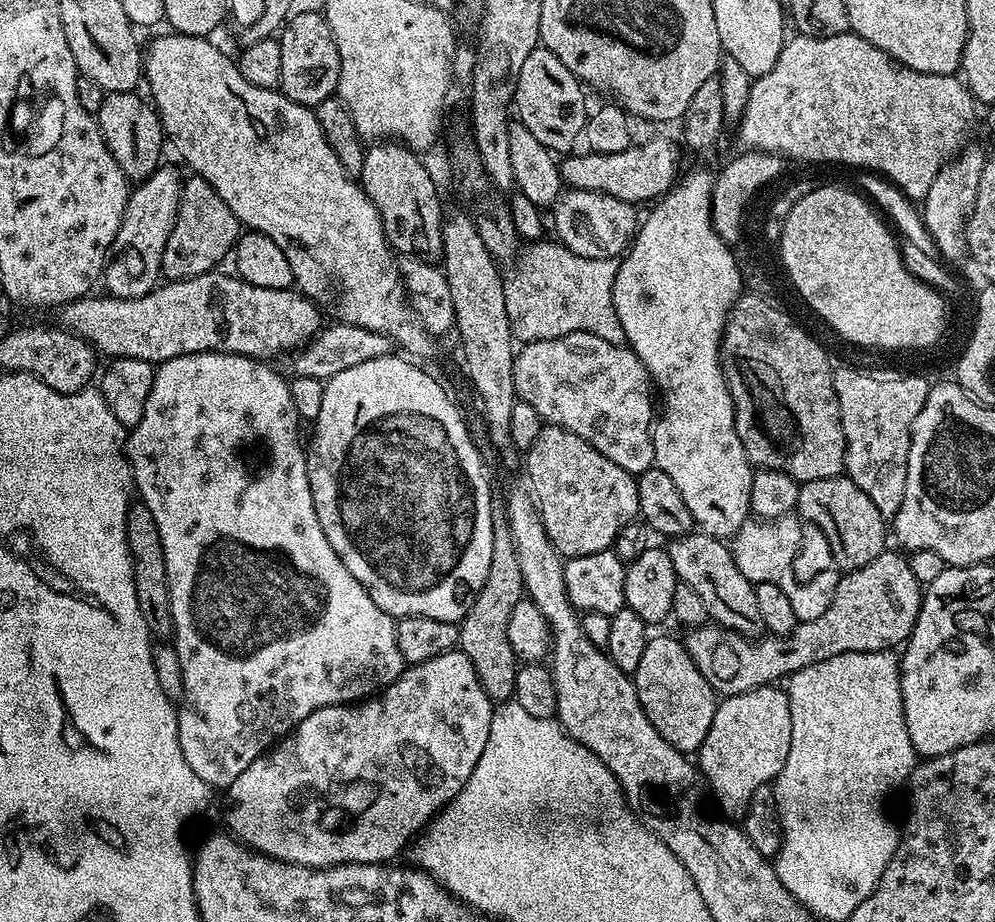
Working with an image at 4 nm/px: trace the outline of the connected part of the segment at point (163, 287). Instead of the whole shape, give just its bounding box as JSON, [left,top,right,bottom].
[58,270,322,366]

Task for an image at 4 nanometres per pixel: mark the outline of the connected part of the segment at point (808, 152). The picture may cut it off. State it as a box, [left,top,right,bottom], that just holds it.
[738,30,976,202]

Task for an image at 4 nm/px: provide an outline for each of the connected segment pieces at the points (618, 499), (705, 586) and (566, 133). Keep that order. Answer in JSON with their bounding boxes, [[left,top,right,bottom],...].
[[526,424,639,558],[666,530,766,638],[514,46,590,154]]

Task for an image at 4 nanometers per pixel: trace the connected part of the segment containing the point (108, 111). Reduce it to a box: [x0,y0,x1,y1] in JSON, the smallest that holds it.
[94,92,166,182]

